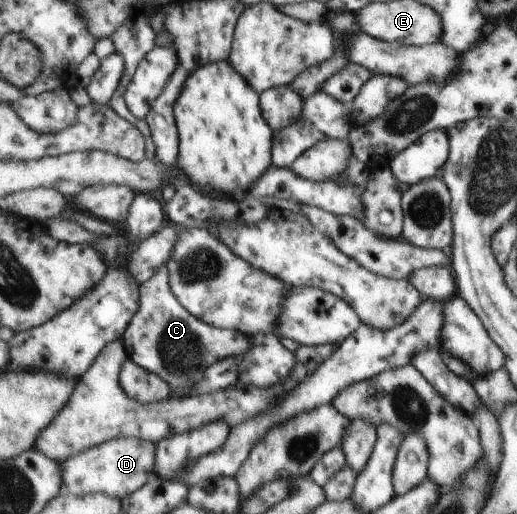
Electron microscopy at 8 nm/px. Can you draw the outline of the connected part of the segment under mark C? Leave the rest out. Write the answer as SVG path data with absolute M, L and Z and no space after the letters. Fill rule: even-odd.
M166 266L157 271L152 279L142 284L141 291L141 307L133 318L133 322L126 329L126 334L122 340L126 353L130 360L133 360L140 367L144 367L147 371L161 376L170 387L176 387L178 391L192 391L196 387L196 382L204 377L206 367L218 363L220 359L235 356L239 358L240 355L246 355L246 351L250 351L250 347L253 346L251 337L245 335L244 332L222 330L192 315L173 291L170 271Z

